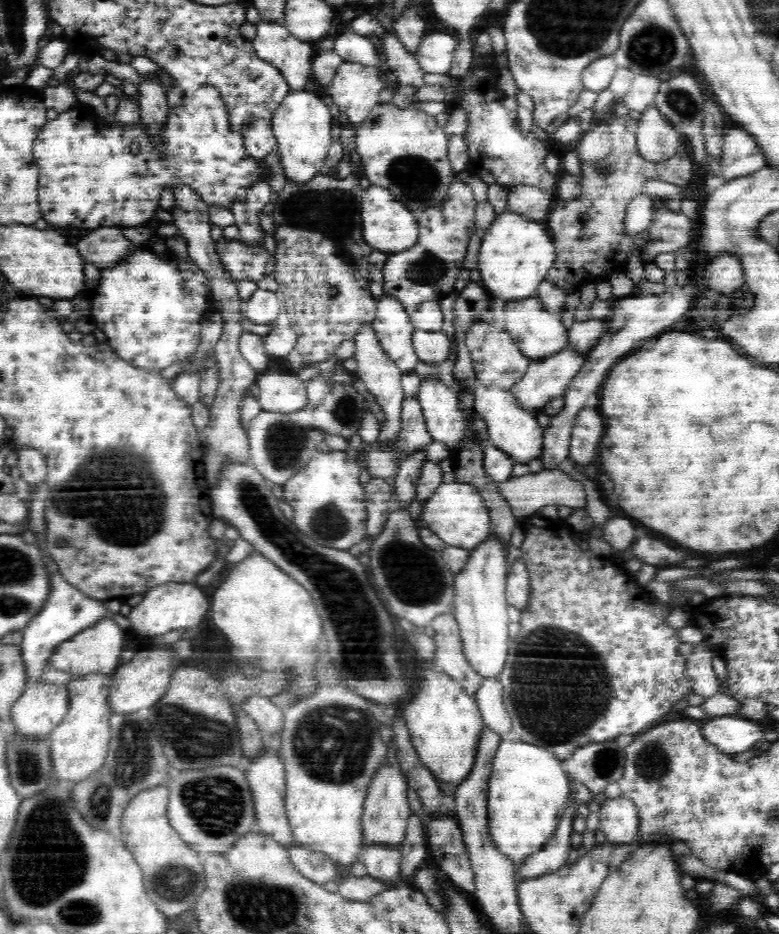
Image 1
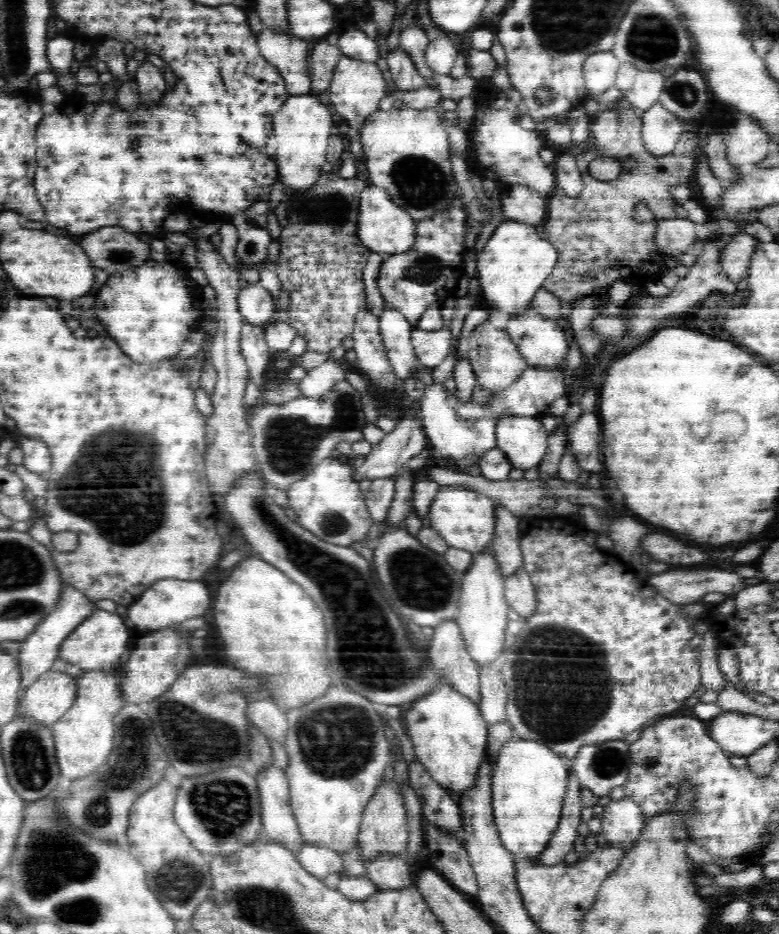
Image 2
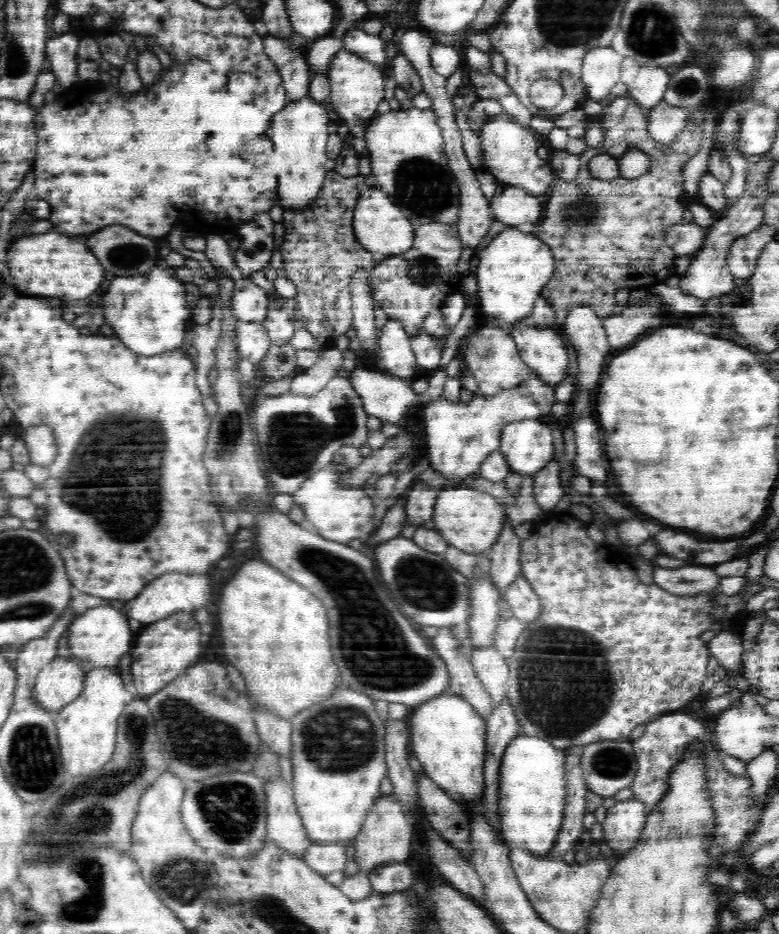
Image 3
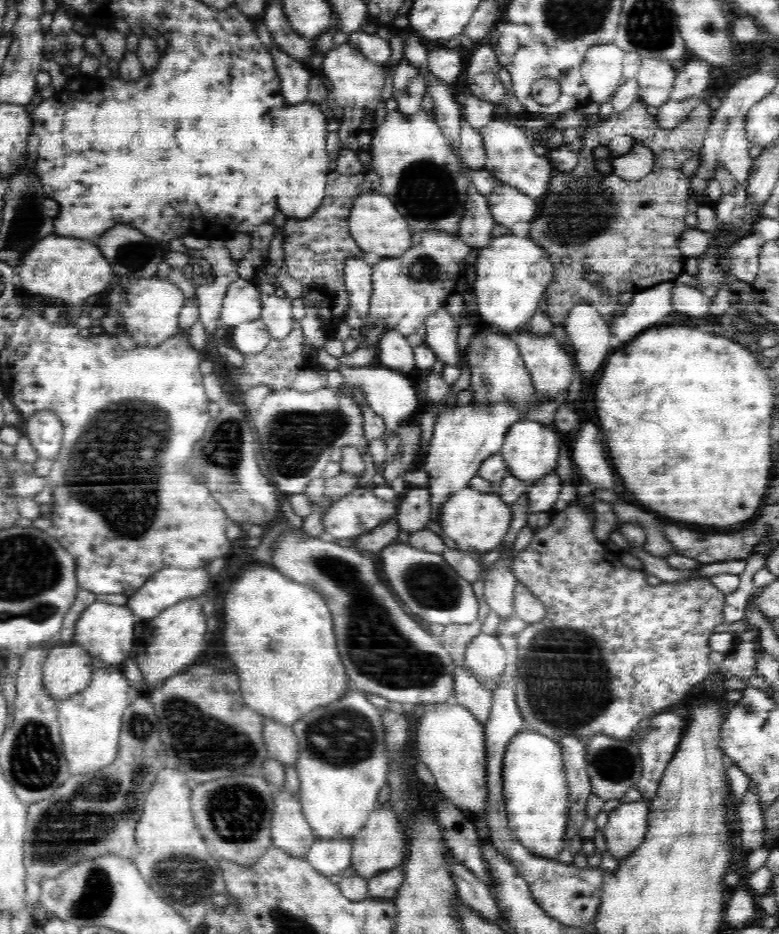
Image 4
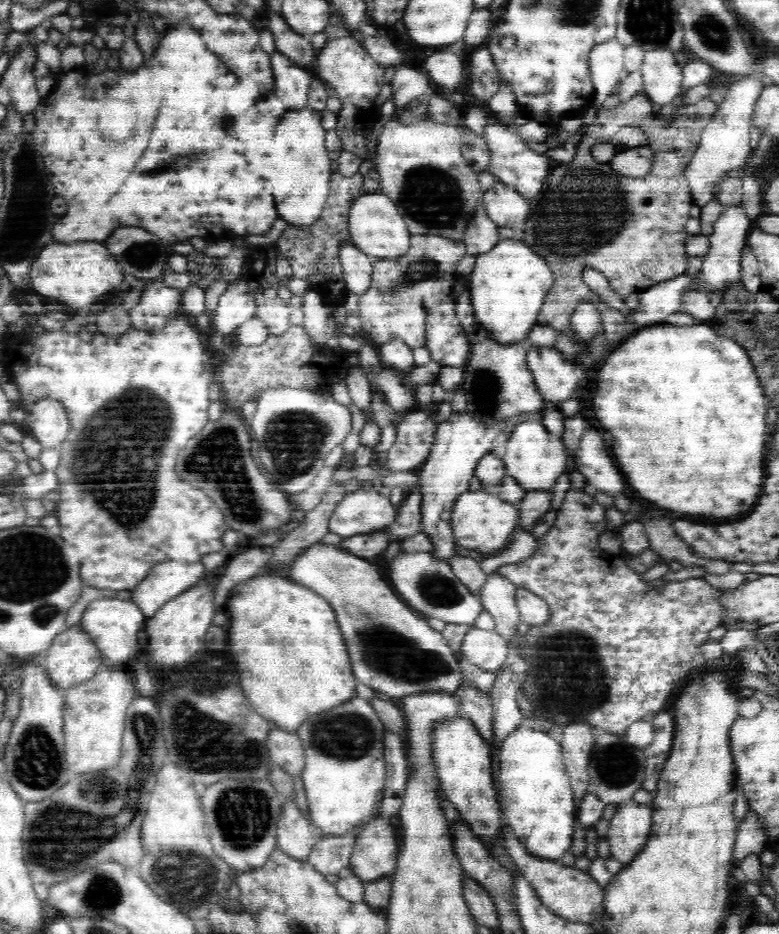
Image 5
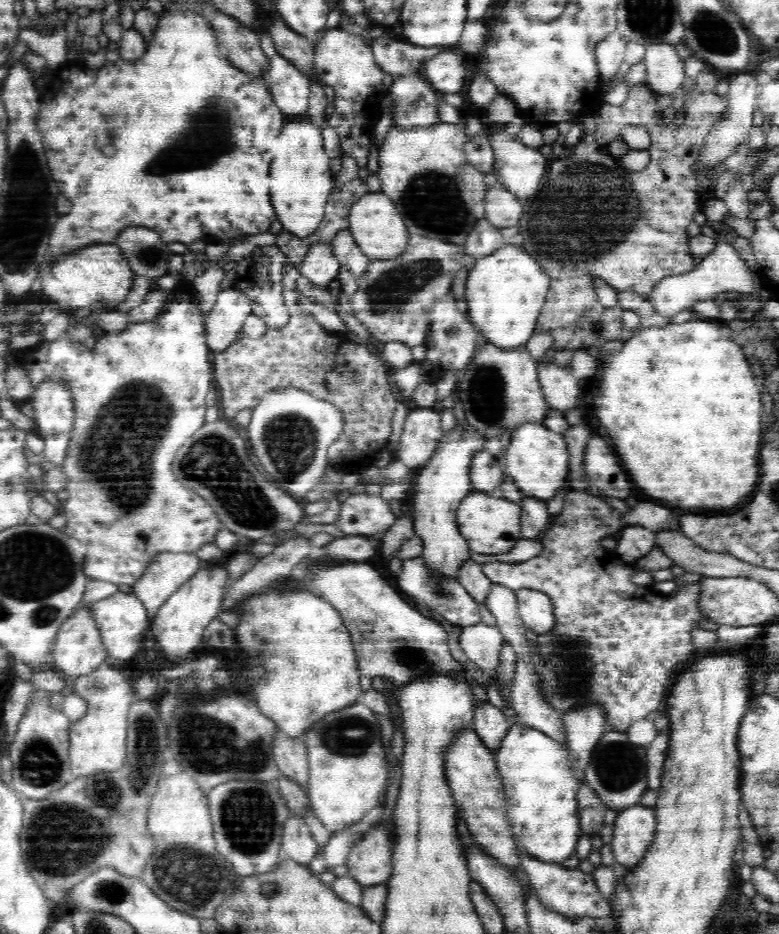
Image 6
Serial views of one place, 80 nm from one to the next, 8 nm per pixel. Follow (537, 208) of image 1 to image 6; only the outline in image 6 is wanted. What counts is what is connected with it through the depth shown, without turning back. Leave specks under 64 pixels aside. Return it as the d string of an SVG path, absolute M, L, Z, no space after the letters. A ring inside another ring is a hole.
M499 183L491 186L485 198L485 217L498 228L516 226L521 218L520 199Z

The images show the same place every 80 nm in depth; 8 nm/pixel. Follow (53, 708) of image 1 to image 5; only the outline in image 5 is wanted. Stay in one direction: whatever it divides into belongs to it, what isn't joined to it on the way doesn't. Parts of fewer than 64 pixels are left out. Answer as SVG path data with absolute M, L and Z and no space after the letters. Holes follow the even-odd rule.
M82 625L62 632L42 659L47 677L56 689L82 684L96 675L103 664L102 652Z

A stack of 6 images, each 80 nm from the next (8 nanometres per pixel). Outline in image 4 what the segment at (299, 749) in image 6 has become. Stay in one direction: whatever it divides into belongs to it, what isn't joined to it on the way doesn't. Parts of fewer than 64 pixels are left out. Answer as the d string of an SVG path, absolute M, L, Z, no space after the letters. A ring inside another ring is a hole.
M265 718L263 738L269 758L285 766L295 766L299 760L299 742L291 726L285 726L274 719Z

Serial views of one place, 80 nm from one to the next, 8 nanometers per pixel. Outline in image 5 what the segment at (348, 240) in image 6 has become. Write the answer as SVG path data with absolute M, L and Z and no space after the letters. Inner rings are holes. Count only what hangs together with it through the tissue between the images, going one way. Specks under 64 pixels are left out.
M351 242L340 244L339 262L343 270L343 277L347 290L361 296L368 290L374 264L368 260L368 255Z

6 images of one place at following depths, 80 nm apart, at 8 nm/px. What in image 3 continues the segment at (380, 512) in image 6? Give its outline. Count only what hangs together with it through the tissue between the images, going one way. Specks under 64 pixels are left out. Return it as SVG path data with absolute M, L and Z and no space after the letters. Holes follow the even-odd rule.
M332 461L316 474L305 480L298 491L291 493L293 504L298 504L304 512L304 524L320 536L334 542L348 544L358 538L367 540L374 532L374 504L363 487L348 487L340 483L340 472L334 469Z

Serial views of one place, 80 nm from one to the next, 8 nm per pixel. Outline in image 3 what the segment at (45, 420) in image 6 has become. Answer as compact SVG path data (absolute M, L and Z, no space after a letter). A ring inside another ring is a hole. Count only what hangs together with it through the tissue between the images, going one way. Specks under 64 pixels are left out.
M44 424L46 428L38 425L38 428L26 428L21 440L25 444L30 454L29 464L36 466L49 466L55 459L56 441L54 432L51 431L51 425Z

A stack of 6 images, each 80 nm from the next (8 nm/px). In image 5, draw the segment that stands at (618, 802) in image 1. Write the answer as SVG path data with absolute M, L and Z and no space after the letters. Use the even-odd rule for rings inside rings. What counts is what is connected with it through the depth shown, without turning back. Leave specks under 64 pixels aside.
M628 802L619 806L609 820L605 838L613 858L626 865L643 850L652 828L652 813L650 804Z

